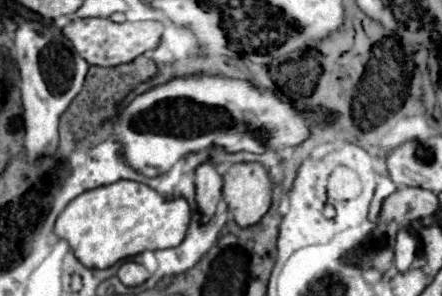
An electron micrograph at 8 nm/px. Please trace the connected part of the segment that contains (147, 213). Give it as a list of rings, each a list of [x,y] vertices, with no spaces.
[[[117,181],[85,191],[73,199],[55,223],[55,233],[69,241],[75,257],[83,265],[97,269],[143,253],[147,249],[169,249],[183,241],[191,223],[191,207],[185,197],[165,199],[155,189],[137,181]]]

